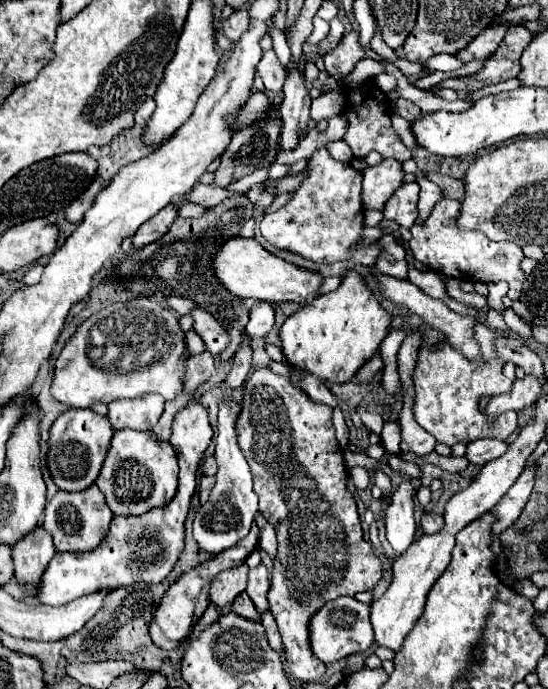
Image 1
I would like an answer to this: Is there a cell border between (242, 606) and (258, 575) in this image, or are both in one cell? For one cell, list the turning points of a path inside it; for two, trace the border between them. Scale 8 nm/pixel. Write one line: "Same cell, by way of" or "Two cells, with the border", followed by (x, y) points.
Two cells, with the border (245, 592), (247, 592), (247, 595), (249, 595), (250, 600), (253, 601), (253, 603), (255, 604), (257, 613), (260, 616)

